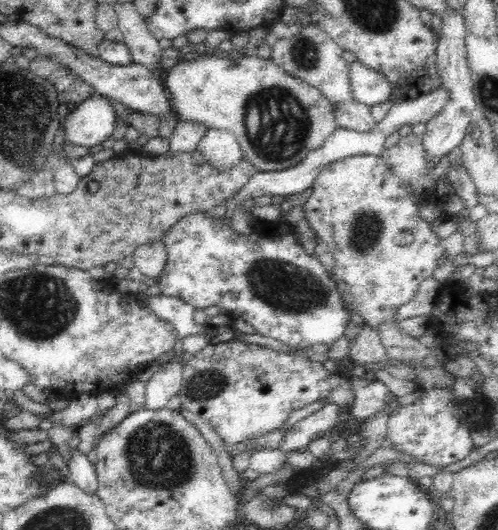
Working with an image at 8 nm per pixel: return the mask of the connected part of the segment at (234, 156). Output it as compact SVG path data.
M209 129L201 138L197 151L218 170L230 170L243 160L240 143L229 131Z

